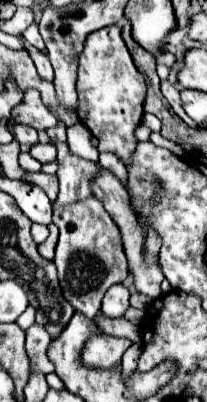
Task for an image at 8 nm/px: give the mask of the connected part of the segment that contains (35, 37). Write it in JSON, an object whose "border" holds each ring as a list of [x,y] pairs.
{"border":[[[33,22],[33,24],[23,32],[23,38],[25,38],[29,44],[33,44],[37,50],[45,52],[45,44],[43,44],[43,38],[41,38],[41,34],[39,34],[39,30],[37,30],[37,24],[35,24],[35,22]]]}

